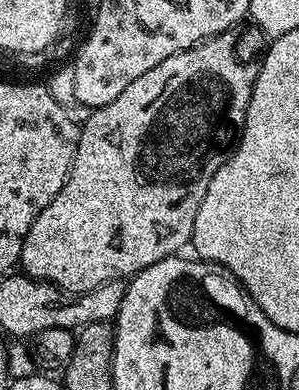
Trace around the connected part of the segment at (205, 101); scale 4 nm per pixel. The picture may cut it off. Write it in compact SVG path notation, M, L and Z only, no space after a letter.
M254 25L230 27L225 33L215 35L212 39L205 39L195 47L185 49L181 53L173 53L173 57L165 57L161 65L153 65L149 73L141 73L141 77L137 77L137 81L132 81L118 97L113 97L109 105L94 108L88 114L91 116L85 121L82 120L77 153L73 157L71 172L67 174L61 193L57 193L57 197L53 197L53 201L49 201L49 205L41 209L37 221L33 221L25 237L18 261L22 274L30 275L32 279L38 279L41 283L52 283L54 287L59 287L70 294L83 295L86 291L92 291L106 283L130 280L132 275L145 270L149 265L162 259L170 259L176 253L182 252L179 250L190 244L197 209L209 189L209 181L213 181L213 173L217 173L217 169L225 165L225 161L235 152L235 147L243 135L249 97L253 93L257 73L263 64L263 52L268 46L268 36L264 35L259 27Z

